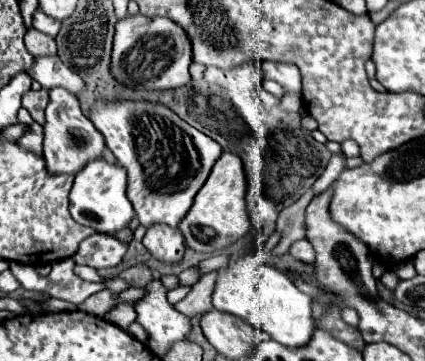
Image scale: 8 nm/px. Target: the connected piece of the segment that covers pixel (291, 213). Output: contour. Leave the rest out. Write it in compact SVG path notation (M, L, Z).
M309 188L297 202L293 202L291 206L283 208L279 212L279 220L277 220L277 232L281 234L279 244L273 248L273 256L279 258L283 254L289 252L289 246L295 240L305 238L305 210L309 206L309 202L313 200L313 188Z

